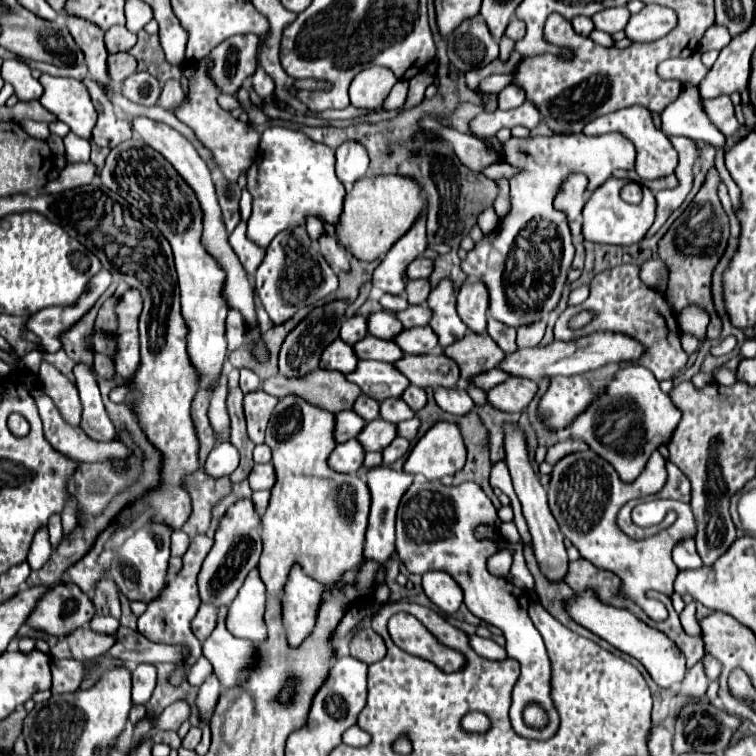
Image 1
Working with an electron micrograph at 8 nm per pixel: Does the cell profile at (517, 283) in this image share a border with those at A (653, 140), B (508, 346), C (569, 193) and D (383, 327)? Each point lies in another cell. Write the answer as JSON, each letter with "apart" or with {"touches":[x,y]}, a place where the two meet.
{"A":{"touches":[620,133]},"B":{"touches":[502,323]},"C":{"touches":[561,187]},"D":"apart"}

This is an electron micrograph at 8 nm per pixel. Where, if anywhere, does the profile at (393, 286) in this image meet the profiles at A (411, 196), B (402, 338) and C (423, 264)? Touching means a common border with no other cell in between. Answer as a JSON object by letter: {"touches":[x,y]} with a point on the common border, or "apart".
{"A":{"touches":[402,234]},"B":"apart","C":{"touches":[408,264]}}

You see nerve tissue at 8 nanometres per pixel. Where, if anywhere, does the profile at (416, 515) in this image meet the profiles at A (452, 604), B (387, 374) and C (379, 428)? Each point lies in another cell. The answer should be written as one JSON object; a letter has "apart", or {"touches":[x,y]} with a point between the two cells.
{"A":{"touches":[452,577]},"B":"apart","C":"apart"}

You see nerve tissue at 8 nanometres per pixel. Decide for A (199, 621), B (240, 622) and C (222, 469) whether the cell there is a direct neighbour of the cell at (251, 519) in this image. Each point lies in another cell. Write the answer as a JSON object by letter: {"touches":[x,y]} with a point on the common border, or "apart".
{"A":{"touches":[210,605]},"B":{"touches":[240,586]},"C":"apart"}

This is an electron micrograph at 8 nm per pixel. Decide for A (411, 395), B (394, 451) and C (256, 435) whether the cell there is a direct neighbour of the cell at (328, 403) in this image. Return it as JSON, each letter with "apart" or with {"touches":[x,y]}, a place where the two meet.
{"A":"apart","B":"apart","C":{"touches":[269,393]}}

